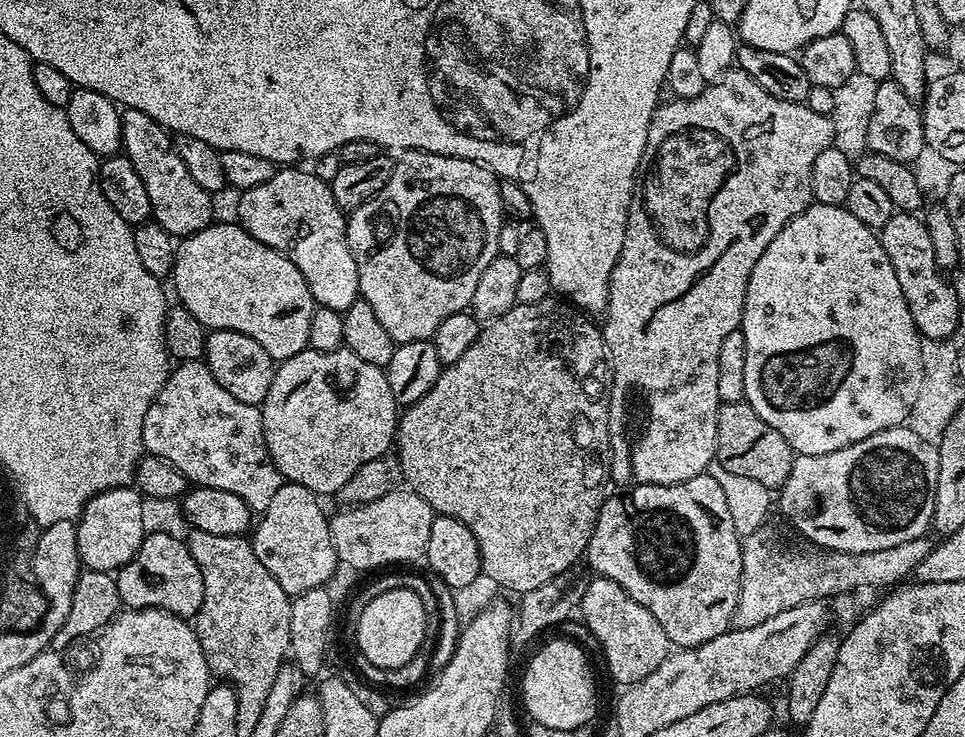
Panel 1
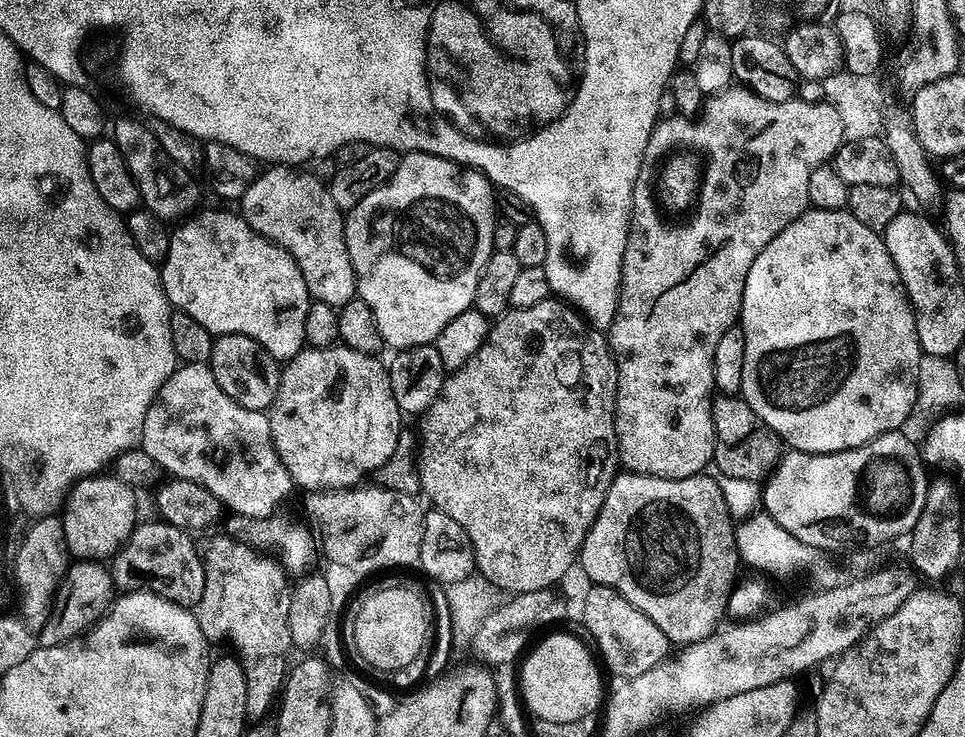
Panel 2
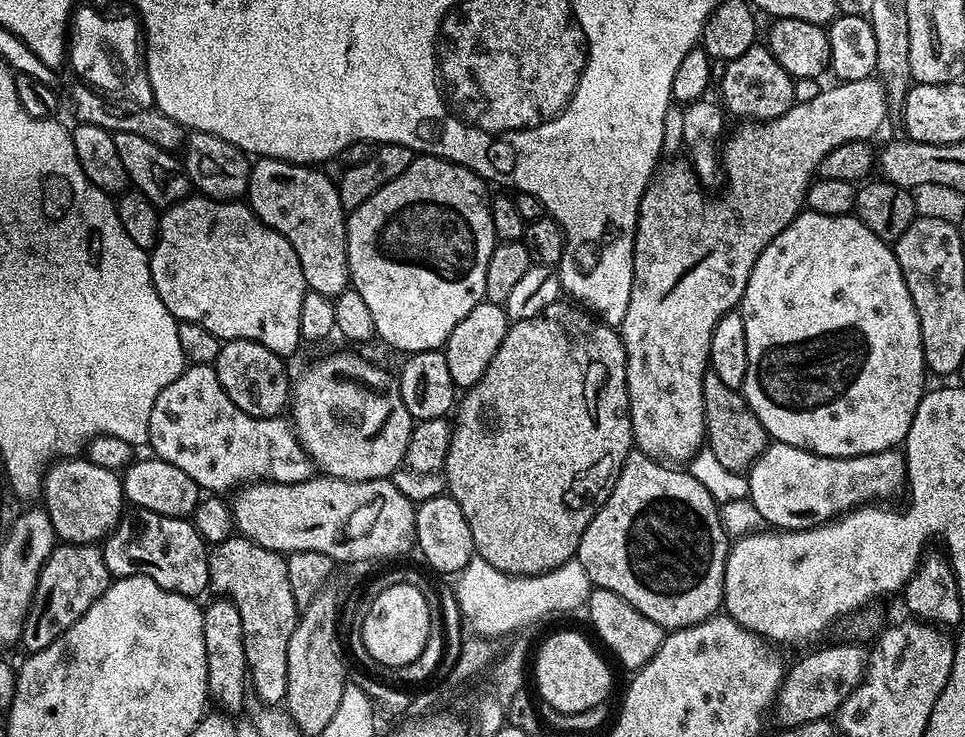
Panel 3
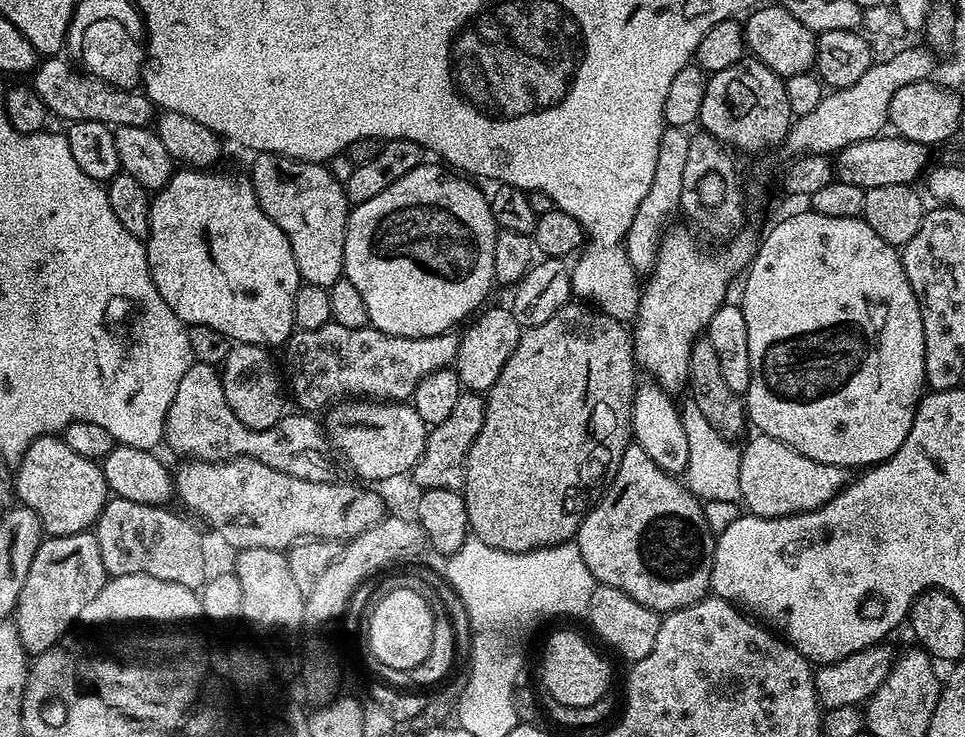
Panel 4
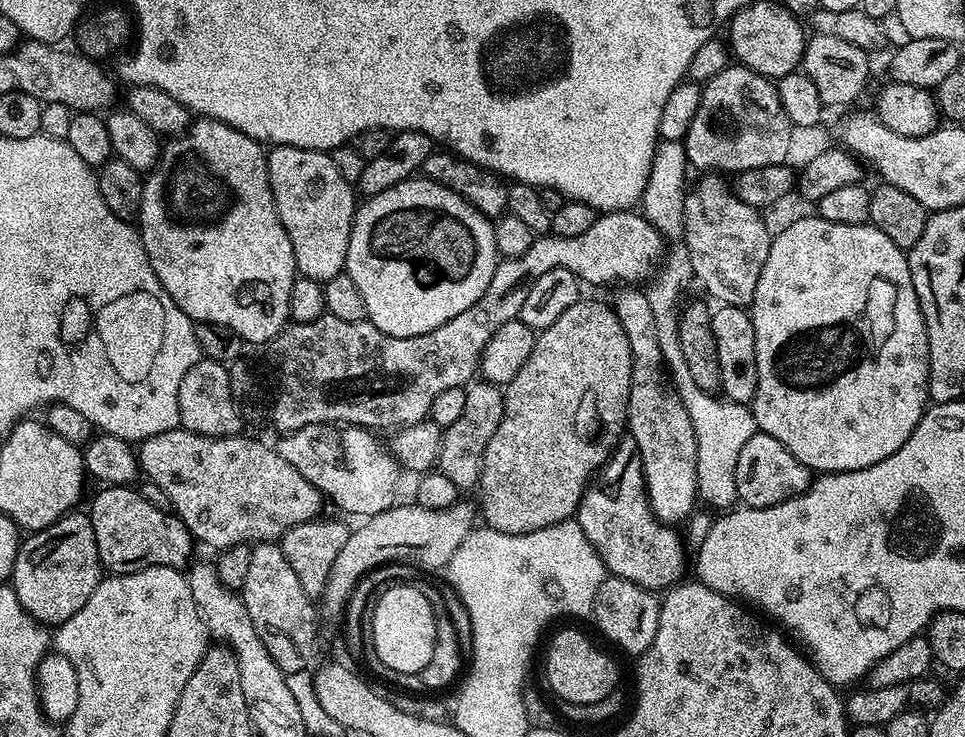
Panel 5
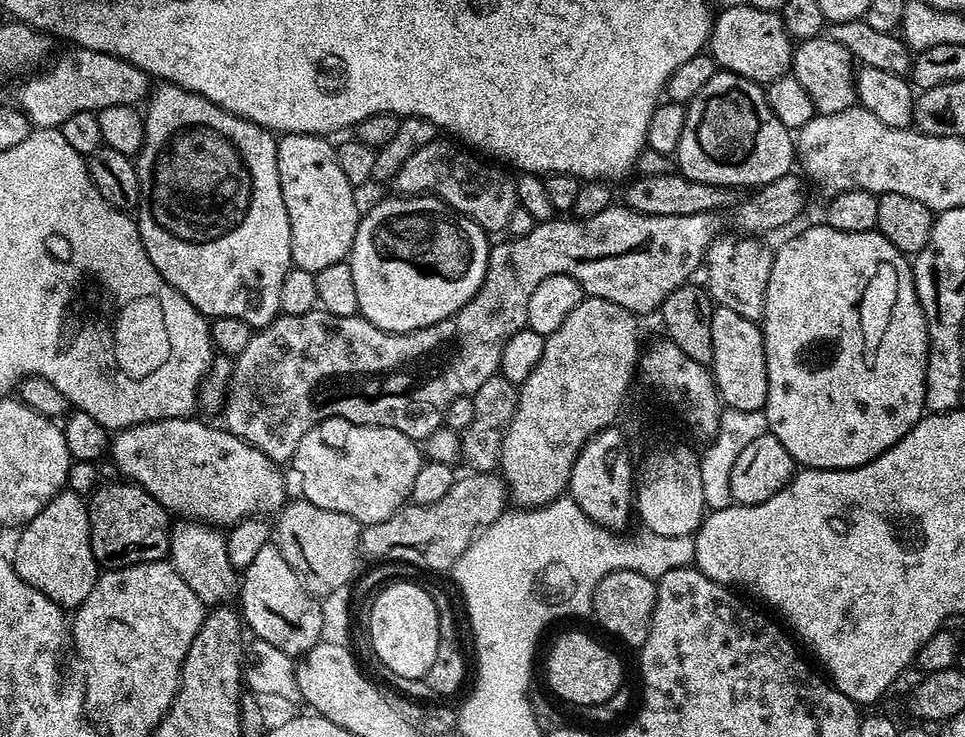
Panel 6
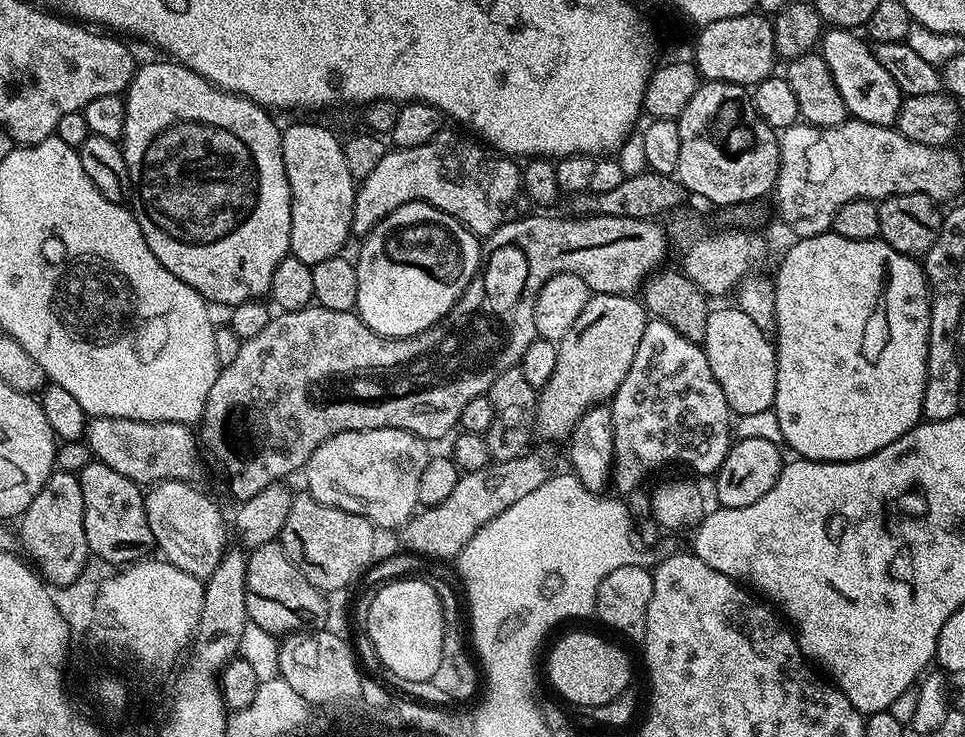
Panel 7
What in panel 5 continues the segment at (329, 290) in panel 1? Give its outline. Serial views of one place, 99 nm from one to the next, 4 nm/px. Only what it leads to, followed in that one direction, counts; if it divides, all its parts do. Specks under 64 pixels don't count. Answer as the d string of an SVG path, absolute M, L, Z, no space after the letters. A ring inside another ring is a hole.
M278 144L269 147L266 155L274 206L294 246L297 273L321 282L334 278L348 262L350 230L358 207L353 185L342 178L327 152Z

